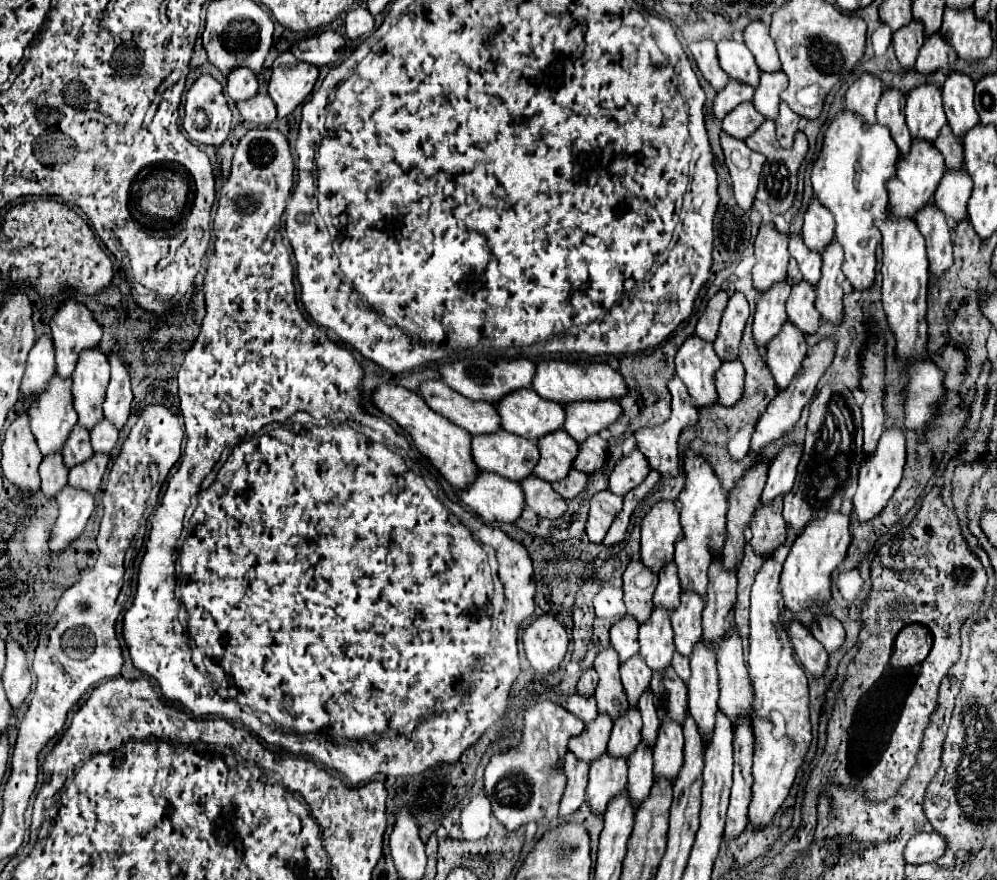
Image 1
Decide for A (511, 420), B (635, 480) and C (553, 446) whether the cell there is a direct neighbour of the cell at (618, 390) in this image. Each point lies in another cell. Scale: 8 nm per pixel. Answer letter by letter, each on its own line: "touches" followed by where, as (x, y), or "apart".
A: touches (545, 398)
B: apart
C: apart

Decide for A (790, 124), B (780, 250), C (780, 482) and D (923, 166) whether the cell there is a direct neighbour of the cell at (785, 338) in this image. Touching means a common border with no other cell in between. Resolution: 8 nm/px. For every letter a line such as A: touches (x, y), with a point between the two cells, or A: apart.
A: apart
B: apart
C: apart
D: apart

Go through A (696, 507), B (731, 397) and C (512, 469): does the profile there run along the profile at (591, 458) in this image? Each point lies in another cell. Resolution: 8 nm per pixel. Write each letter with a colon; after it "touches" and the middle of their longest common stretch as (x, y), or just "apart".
A: apart
B: apart
C: apart

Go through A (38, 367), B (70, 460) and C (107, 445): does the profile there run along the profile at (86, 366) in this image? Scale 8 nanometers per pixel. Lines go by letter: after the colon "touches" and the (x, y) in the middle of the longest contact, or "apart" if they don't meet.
A: apart
B: touches (82, 426)
C: touches (96, 425)

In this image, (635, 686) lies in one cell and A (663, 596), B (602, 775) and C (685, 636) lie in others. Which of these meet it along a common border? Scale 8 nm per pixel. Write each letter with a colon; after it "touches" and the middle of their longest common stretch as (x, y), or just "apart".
A: apart
B: apart
C: apart

